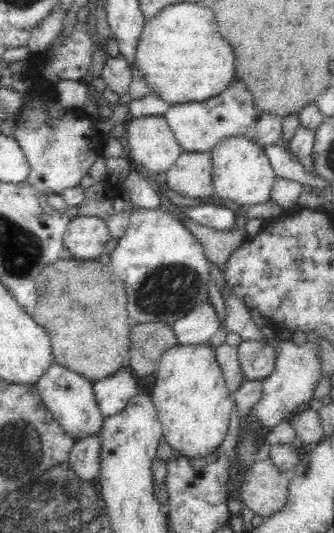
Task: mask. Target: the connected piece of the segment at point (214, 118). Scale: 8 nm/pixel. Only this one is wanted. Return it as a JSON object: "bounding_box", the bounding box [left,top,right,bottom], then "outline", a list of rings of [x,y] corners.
{"bounding_box":[163,79,282,152],"outline":[[[237,79],[227,87],[227,91],[210,99],[171,104],[163,116],[182,151],[187,152],[210,152],[217,144],[233,137],[249,139],[264,149],[267,145],[280,143],[282,135],[282,118],[257,108],[247,85]]]}

